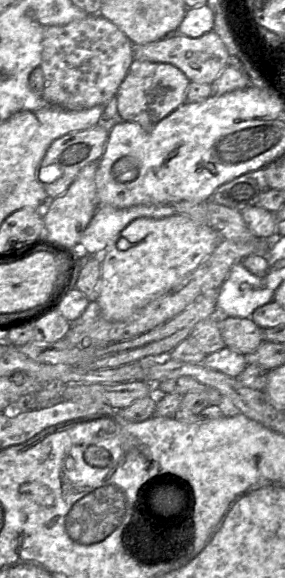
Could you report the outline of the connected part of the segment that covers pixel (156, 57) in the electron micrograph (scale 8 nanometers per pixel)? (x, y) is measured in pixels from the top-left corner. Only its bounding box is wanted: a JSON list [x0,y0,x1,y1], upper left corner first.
[134,31,228,84]

